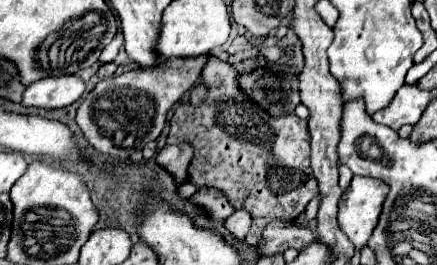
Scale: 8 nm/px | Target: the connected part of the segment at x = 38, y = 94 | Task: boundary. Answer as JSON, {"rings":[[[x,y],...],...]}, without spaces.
{"rings":[[[48,77],[28,85],[20,103],[24,107],[62,109],[78,101],[84,89],[86,87],[80,77]]]}

